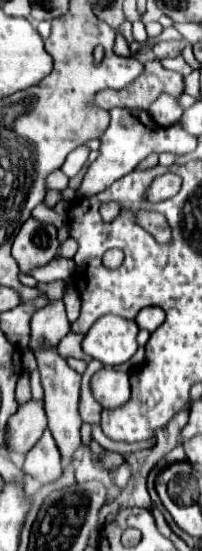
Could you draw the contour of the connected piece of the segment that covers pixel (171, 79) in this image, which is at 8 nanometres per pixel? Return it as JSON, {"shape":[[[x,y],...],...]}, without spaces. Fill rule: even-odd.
{"shape":[[[155,59],[147,61],[143,75],[123,89],[123,101],[127,109],[149,109],[149,105],[163,93],[179,97],[183,93],[183,75],[163,69]]]}

